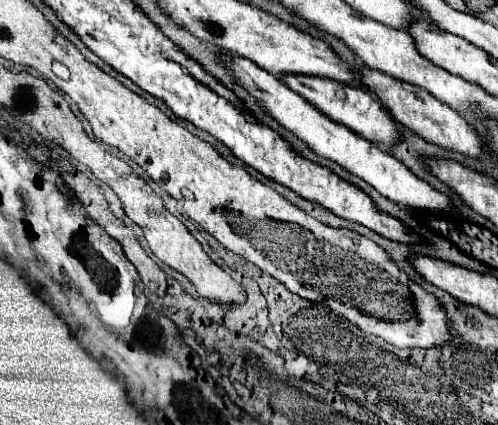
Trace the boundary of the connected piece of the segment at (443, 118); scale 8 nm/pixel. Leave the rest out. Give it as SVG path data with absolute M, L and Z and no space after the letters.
M360 68L360 84L382 102L382 106L388 110L388 114L392 114L392 118L396 118L398 124L416 132L426 142L438 144L442 148L448 148L472 158L482 156L482 150L478 150L478 134L470 130L470 124L460 114L456 114L456 110L450 110L450 106L446 106L444 102L438 102L432 94L426 94L426 90L418 86L410 86L408 82L396 80L372 68Z

